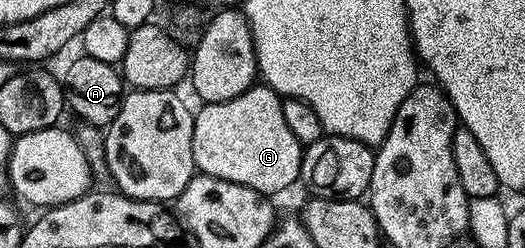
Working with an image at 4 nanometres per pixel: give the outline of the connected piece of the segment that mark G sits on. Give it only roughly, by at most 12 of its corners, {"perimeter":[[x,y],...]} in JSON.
{"perimeter":[[255,83],[194,113],[199,174],[275,195],[304,146]]}

